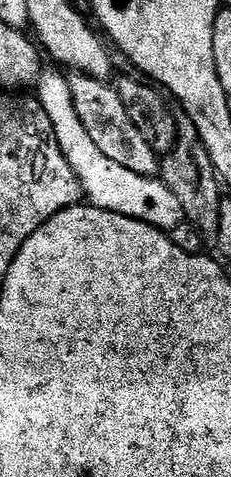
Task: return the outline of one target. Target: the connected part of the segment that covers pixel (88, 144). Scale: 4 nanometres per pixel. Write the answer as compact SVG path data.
M47 69L38 79L36 97L44 112L48 112L48 120L52 120L62 154L68 164L72 164L89 205L99 206L113 214L123 214L125 218L134 218L138 222L146 222L163 232L178 227L184 221L186 213L180 200L176 200L176 192L168 189L166 183L157 177L149 178L136 172L128 172L128 168L108 160L108 156L104 156L104 152L100 152L96 144L92 144L92 136L84 132L84 124L80 124L80 116L76 116L76 104L72 104L69 77L61 69L53 69Z

